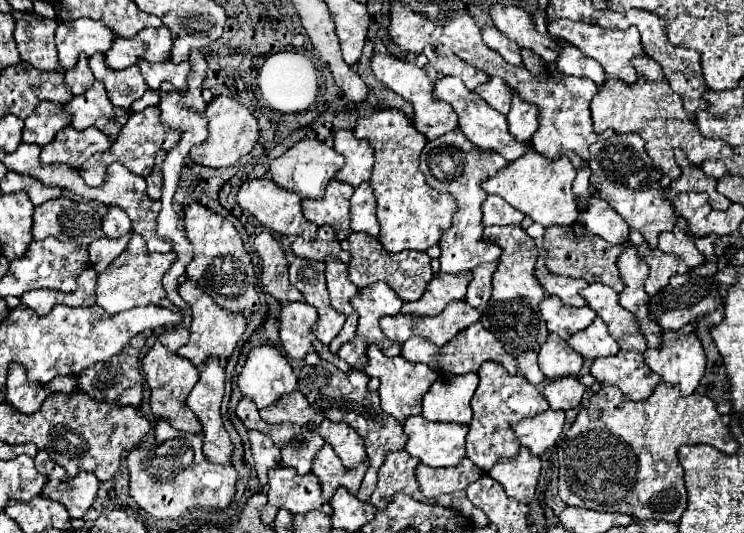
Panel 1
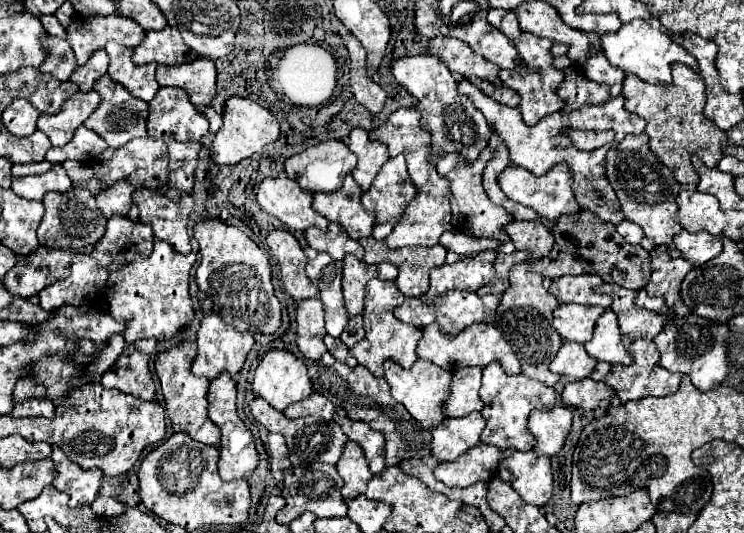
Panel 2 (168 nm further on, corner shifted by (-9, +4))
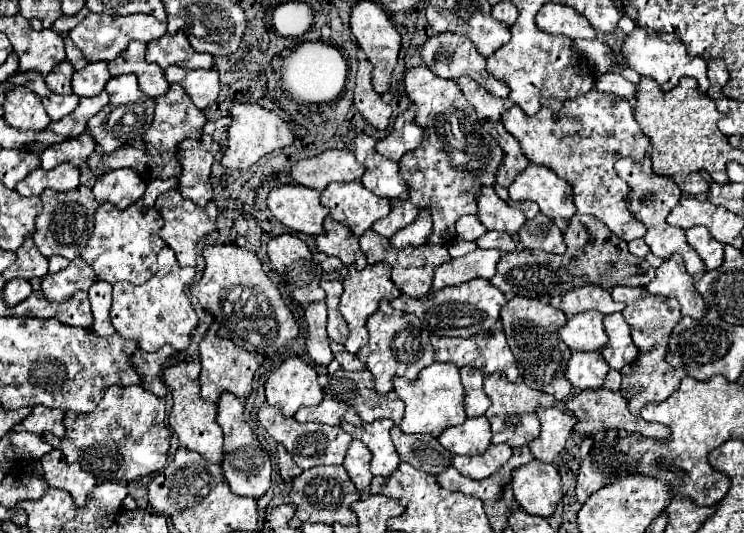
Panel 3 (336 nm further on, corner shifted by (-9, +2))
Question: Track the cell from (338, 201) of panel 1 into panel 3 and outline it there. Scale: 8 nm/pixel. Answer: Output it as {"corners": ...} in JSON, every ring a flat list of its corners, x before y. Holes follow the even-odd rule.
{"corners":[[359,180,347,184,331,182,321,194,321,204,331,210,333,220,349,226,357,236,391,212,391,202,371,194]]}

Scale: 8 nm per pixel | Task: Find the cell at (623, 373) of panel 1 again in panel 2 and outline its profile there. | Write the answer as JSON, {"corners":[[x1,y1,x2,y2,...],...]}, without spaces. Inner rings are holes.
{"corners":[[601,284,599,288,595,288,595,292,599,294,607,294,613,298,611,310,617,314,617,322,619,322,619,330,621,330,621,340,627,348,627,352,631,352,631,366,621,366,621,364,613,364,611,372,603,378,603,382,615,390,615,394,619,396,621,402,629,402,629,400,641,400,647,396,667,396,673,394,679,388,681,382,681,374,673,374,665,368,659,366,659,352,653,344,653,338,663,330,665,318,657,312,649,312,643,308,637,308,633,304,635,292,615,286,615,284]]}

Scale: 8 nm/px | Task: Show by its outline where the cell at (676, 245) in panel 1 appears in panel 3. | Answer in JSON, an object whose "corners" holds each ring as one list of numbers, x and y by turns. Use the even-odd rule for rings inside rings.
{"corners":[[695,226,695,228,687,230,685,236,687,236,687,242,703,258,707,270,715,270,715,268,719,268,723,264,723,246,709,234,707,228]]}

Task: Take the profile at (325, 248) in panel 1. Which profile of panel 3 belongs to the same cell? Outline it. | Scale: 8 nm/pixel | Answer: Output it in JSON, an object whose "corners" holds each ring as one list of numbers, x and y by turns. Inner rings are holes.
{"corners":[[333,218,325,220,325,234,317,236,317,250,339,258,345,266,367,266,365,254,359,248,359,238,347,230,347,226,337,224]]}

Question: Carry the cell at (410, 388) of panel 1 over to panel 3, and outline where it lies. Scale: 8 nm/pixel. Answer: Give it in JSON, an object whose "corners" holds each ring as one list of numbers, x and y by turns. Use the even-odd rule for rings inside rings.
{"corners":[[433,362,431,366,423,368,423,372,415,382,407,382,405,378,395,378,393,384,397,396,405,402,405,416,399,422,399,428,405,434,431,434,437,438,443,430,457,426,467,418,463,410,465,390,457,366]]}

